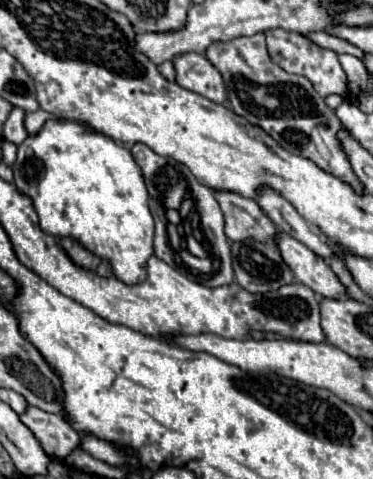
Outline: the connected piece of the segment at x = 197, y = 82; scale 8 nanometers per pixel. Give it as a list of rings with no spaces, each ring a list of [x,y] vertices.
[[[198,53],[182,55],[182,59],[174,59],[176,67],[176,83],[184,89],[200,93],[202,97],[214,103],[226,103],[226,87],[220,71]]]

